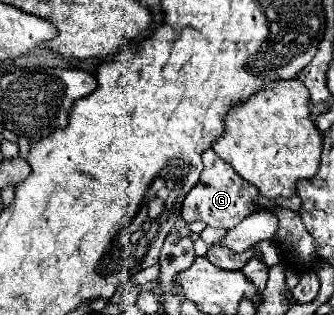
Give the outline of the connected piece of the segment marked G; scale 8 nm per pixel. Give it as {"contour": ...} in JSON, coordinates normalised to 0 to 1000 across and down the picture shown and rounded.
{"contour":[[[620,476],[608,483],[608,546],[602,546],[602,571],[596,584],[560,616],[560,635],[548,635],[548,660],[542,660],[542,686],[554,705],[590,705],[608,698],[626,717],[644,724],[704,724],[740,679],[751,679],[751,667],[781,667],[775,654],[757,648],[757,635],[775,622],[775,610],[763,603],[763,590],[740,584],[728,565],[716,565],[716,552],[680,521],[668,514],[644,483]]]}

